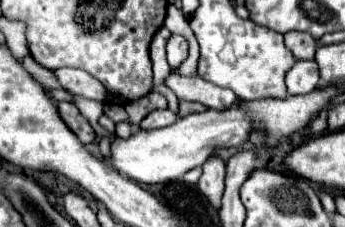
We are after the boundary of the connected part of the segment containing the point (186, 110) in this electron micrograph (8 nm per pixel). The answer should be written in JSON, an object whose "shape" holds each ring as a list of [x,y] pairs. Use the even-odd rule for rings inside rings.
{"shape":[[[180,100],[179,101],[179,109],[180,109],[179,116],[183,117],[190,113],[205,111],[208,108],[198,102],[187,102],[184,100]]]}

